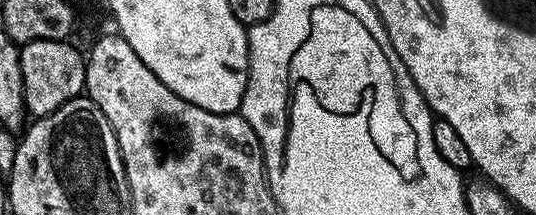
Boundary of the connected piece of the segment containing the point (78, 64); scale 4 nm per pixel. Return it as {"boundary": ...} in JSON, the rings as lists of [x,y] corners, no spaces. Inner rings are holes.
{"boundary":[[[37,40],[21,45],[20,70],[24,82],[26,111],[31,117],[51,116],[53,112],[60,110],[60,106],[64,106],[64,102],[83,95],[86,86],[86,61],[83,53],[78,53],[72,45],[73,43],[64,40]]]}

